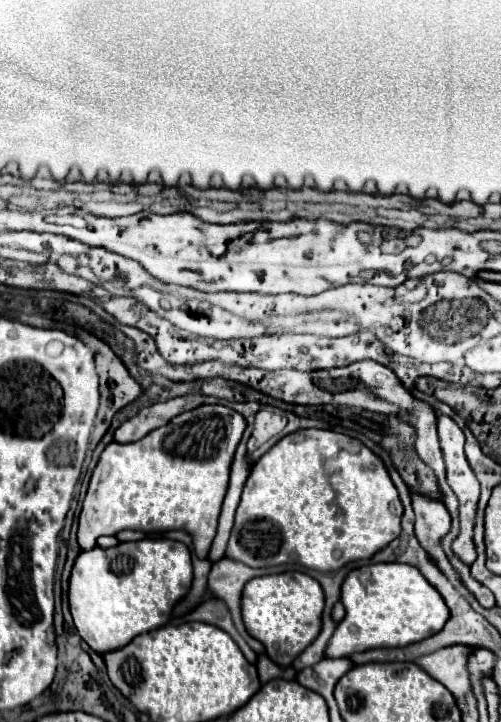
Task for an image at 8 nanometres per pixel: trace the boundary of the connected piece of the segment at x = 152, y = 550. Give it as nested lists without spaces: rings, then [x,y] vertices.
[[[176,540],[120,542],[114,548],[80,552],[70,574],[68,604],[80,638],[96,652],[106,654],[122,648],[138,634],[160,628],[178,600],[190,592],[190,552]]]

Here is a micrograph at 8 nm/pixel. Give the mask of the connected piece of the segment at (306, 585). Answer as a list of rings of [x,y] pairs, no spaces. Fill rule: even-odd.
[[[282,572],[248,580],[242,596],[244,624],[256,640],[266,648],[266,654],[280,666],[290,666],[292,660],[320,634],[322,628],[324,592],[320,584],[302,572]]]

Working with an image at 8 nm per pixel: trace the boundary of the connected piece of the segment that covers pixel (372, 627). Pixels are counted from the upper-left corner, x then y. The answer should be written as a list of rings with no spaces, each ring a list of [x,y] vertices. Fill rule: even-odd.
[[[400,562],[368,564],[352,570],[342,584],[340,600],[346,608],[346,616],[328,644],[328,658],[352,656],[354,652],[372,648],[408,646],[440,632],[450,618],[450,610],[440,592],[418,568]]]

